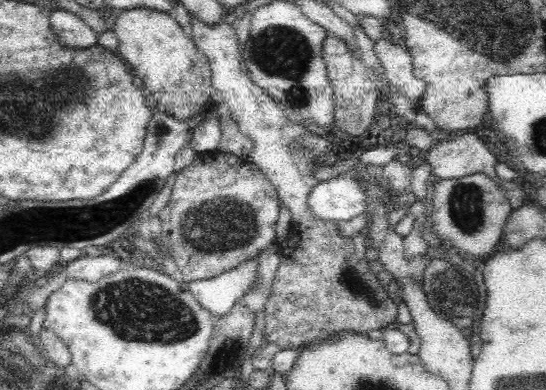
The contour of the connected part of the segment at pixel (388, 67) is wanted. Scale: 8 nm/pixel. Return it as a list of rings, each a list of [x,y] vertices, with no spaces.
[[[391,38],[376,39],[372,50],[380,59],[385,74],[399,93],[420,104],[426,82],[414,76],[412,56],[401,43],[392,43]]]

